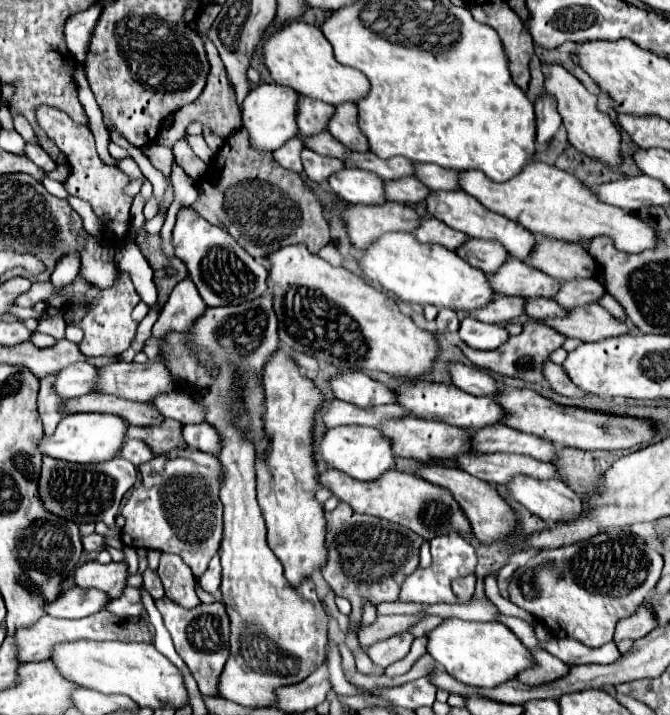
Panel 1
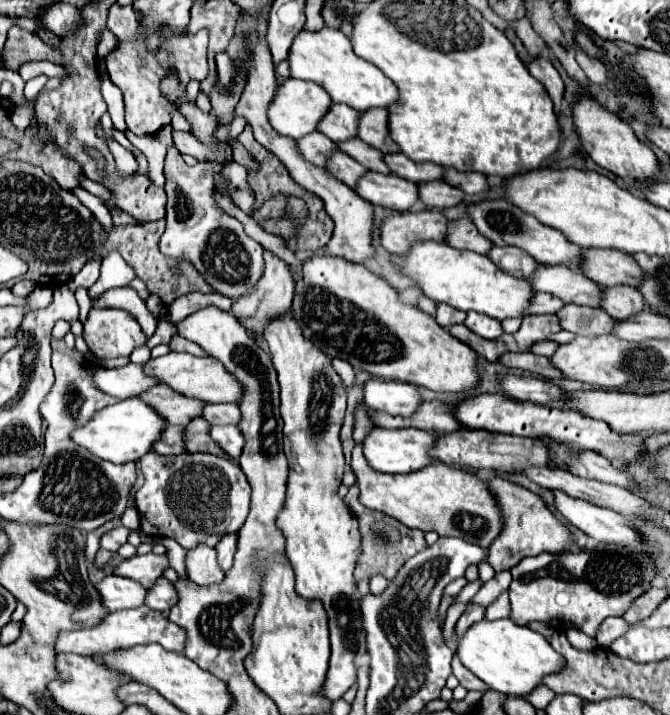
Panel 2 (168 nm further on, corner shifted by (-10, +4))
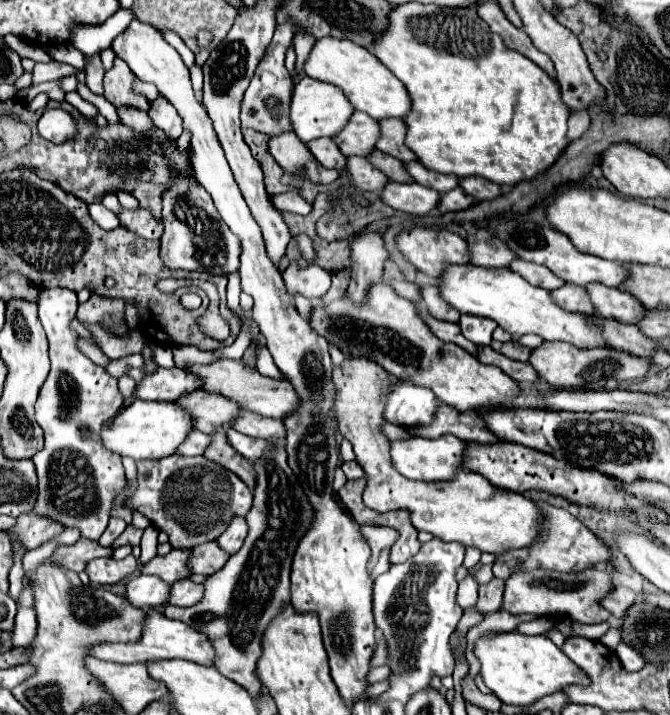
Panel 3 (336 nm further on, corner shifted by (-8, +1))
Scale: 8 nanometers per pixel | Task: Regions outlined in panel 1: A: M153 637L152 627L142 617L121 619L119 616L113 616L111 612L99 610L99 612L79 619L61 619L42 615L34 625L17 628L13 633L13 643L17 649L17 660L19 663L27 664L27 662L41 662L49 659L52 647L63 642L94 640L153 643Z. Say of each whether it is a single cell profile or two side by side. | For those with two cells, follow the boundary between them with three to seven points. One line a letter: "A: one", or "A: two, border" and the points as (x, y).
A: one

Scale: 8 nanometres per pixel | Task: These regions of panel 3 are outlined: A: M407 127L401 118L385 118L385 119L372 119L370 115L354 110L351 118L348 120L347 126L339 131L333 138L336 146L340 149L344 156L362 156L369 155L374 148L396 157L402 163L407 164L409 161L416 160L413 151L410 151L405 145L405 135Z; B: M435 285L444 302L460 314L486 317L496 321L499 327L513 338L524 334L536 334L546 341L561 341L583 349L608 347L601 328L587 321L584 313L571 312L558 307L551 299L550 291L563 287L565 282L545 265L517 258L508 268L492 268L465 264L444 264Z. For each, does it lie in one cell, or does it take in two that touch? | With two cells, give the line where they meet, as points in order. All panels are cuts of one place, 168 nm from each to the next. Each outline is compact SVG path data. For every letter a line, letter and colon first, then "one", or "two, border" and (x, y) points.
A: two, border (378, 120), (379, 135), (375, 147)
B: two, border (506, 268), (517, 272), (530, 283), (544, 288), (548, 292)

